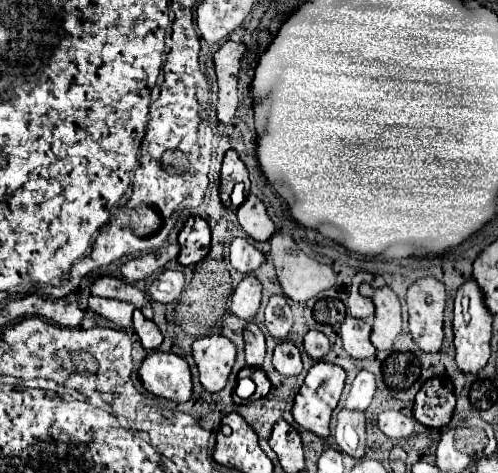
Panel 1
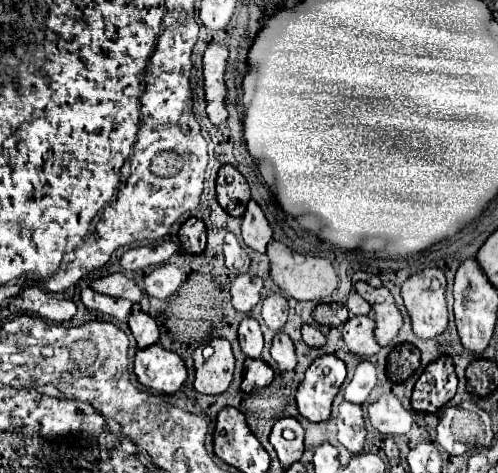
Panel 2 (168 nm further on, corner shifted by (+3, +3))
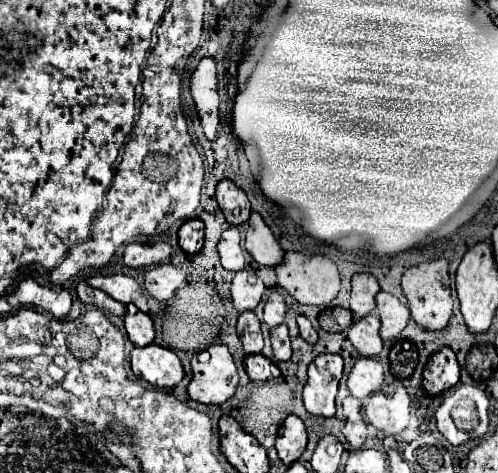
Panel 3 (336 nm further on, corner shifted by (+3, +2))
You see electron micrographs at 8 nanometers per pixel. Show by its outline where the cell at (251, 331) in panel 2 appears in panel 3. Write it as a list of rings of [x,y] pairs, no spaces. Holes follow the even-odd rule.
[[[254,311],[240,313],[238,337],[240,337],[246,353],[260,353],[262,351],[262,331],[260,331],[260,321],[254,315]]]

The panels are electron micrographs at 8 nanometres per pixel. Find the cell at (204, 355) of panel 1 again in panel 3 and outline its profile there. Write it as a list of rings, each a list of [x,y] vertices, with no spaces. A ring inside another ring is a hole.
[[[210,345],[206,349],[212,357],[208,363],[192,359],[192,381],[188,397],[204,405],[222,405],[228,401],[238,385],[238,371],[226,345]]]

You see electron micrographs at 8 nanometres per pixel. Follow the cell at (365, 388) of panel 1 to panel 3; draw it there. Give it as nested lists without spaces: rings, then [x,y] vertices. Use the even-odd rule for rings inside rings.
[[[360,357],[348,375],[350,395],[356,399],[366,399],[374,391],[378,391],[384,383],[384,367],[376,359]]]

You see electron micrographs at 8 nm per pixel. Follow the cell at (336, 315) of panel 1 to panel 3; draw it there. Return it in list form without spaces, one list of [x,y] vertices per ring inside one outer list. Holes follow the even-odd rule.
[[[330,307],[330,309],[324,309],[318,315],[320,327],[324,331],[330,331],[330,333],[342,333],[342,331],[346,331],[352,325],[352,319],[354,317],[352,317],[350,309],[344,309],[344,307]]]

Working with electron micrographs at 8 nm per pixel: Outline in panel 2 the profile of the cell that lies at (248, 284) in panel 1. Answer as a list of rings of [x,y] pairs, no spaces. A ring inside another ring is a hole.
[[[240,274],[232,280],[232,306],[238,312],[250,312],[260,302],[260,290],[262,290],[262,278],[252,274]]]

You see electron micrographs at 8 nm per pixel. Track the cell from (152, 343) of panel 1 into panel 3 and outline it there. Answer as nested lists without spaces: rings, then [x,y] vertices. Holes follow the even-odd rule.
[[[126,305],[126,333],[136,347],[146,347],[154,341],[154,325],[150,315],[142,313],[136,305]]]

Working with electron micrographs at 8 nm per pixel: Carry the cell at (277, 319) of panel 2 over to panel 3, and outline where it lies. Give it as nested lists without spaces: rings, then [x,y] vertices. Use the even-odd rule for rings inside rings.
[[[270,293],[264,305],[264,323],[268,323],[270,327],[276,327],[284,321],[284,313],[286,313],[286,305],[284,305],[284,297],[280,293]]]

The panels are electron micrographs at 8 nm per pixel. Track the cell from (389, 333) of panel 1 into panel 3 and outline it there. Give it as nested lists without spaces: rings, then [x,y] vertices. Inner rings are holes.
[[[380,291],[376,295],[376,307],[378,307],[378,315],[382,321],[382,329],[380,329],[380,337],[384,341],[394,339],[408,323],[410,319],[410,309],[406,303],[402,303],[398,297]]]

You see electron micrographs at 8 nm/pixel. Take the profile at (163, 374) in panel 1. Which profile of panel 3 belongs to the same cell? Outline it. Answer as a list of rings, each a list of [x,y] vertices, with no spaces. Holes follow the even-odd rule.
[[[156,343],[146,347],[134,347],[130,353],[132,373],[156,387],[174,387],[182,381],[184,369],[178,355]]]

